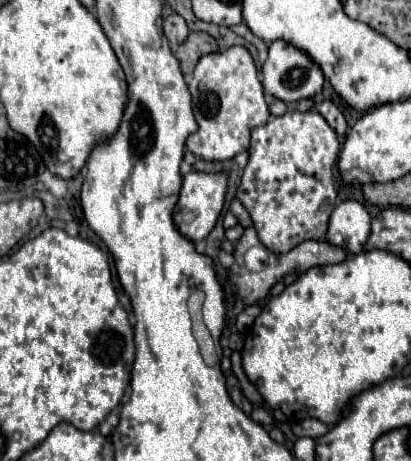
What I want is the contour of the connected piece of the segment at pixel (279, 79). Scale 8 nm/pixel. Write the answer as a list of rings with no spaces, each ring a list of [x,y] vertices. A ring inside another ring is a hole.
[[[275,40],[269,46],[269,58],[263,64],[263,88],[267,94],[283,102],[297,102],[305,98],[317,98],[323,90],[323,72],[321,68],[299,48],[291,46],[285,40]]]

